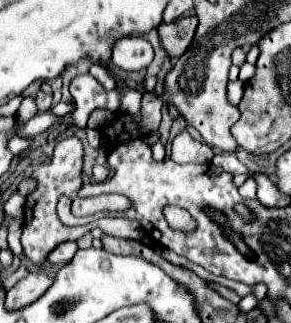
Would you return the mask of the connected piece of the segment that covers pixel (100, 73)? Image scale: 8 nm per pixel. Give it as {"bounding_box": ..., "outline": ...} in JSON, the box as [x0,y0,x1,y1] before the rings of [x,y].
{"bounding_box":[89,64,115,91],"outline":[[[93,64],[89,69],[89,73],[95,77],[107,91],[115,88],[114,76],[101,65]]]}

